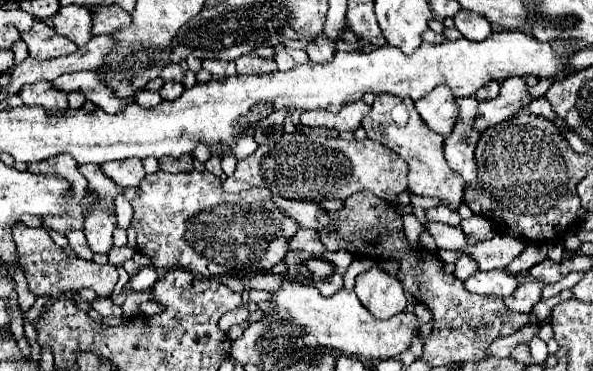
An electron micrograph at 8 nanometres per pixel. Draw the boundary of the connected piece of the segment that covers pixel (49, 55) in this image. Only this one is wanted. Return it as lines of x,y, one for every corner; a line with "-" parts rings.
37,21
29,31
21,33
21,39
27,43
29,55
39,61
71,55
77,51
75,43
59,37
55,29
49,27
45,21

